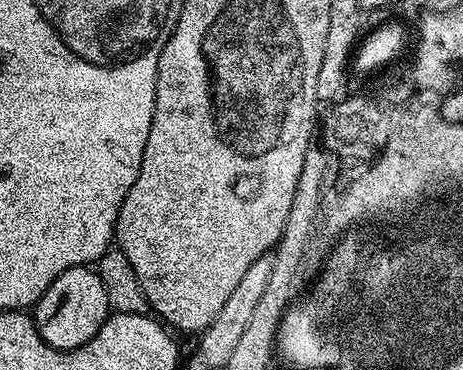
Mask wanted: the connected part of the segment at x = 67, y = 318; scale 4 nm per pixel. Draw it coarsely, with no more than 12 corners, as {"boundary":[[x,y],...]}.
{"boundary":[[67,268],[32,320],[51,348],[74,350],[110,313],[96,269]]}

